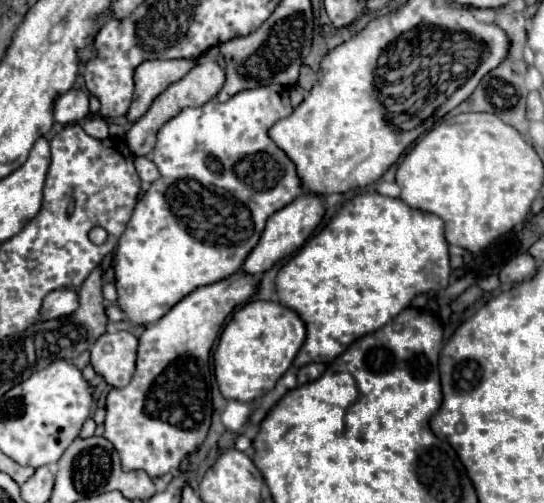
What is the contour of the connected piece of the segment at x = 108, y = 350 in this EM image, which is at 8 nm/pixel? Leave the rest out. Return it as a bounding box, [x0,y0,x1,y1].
[89,332,137,388]

